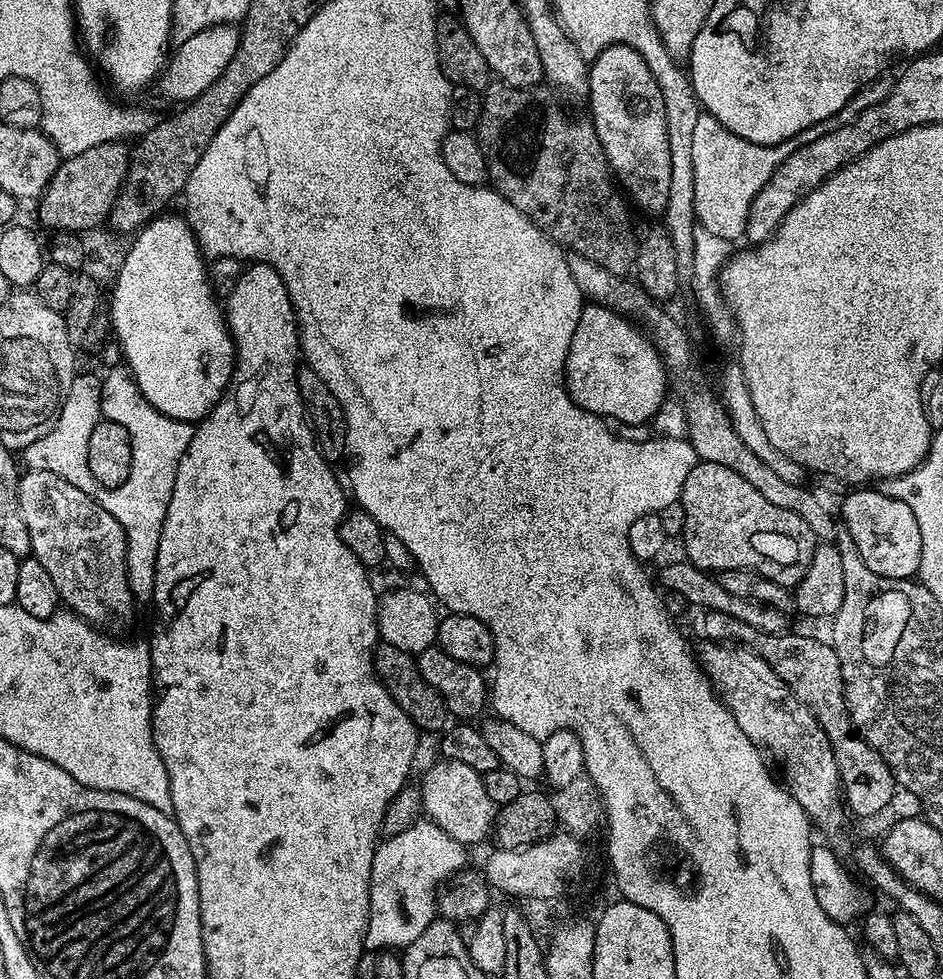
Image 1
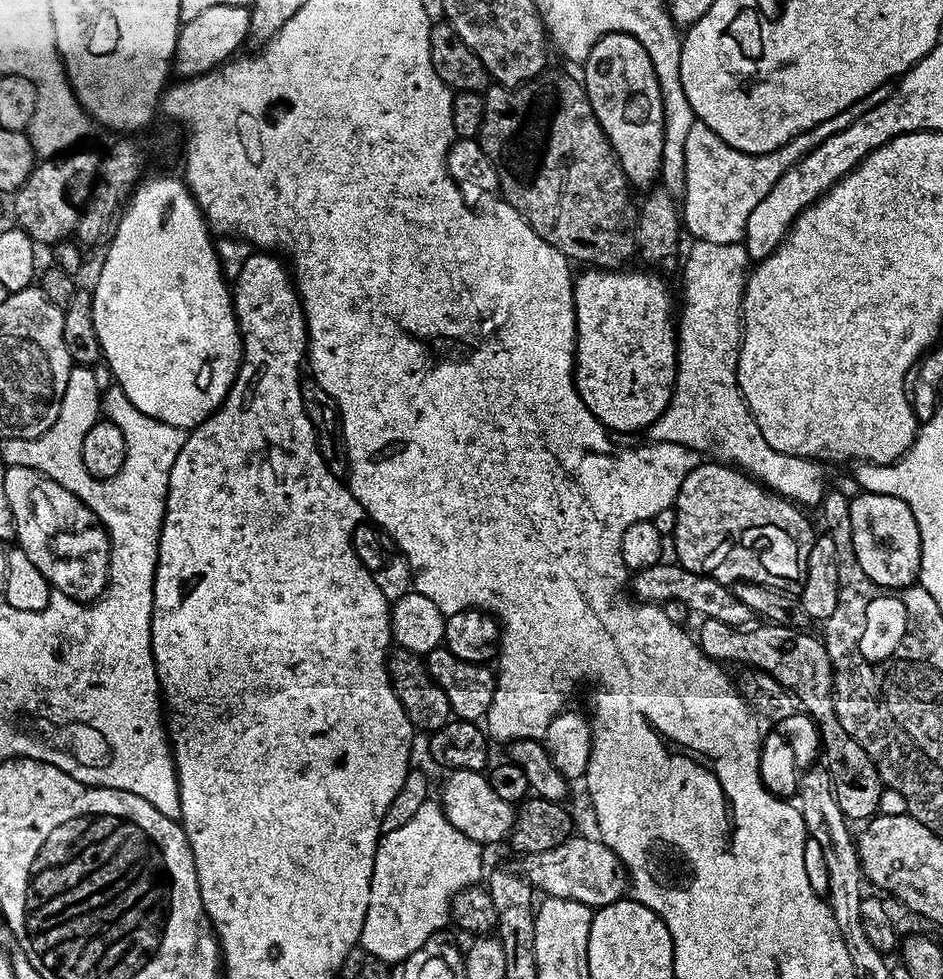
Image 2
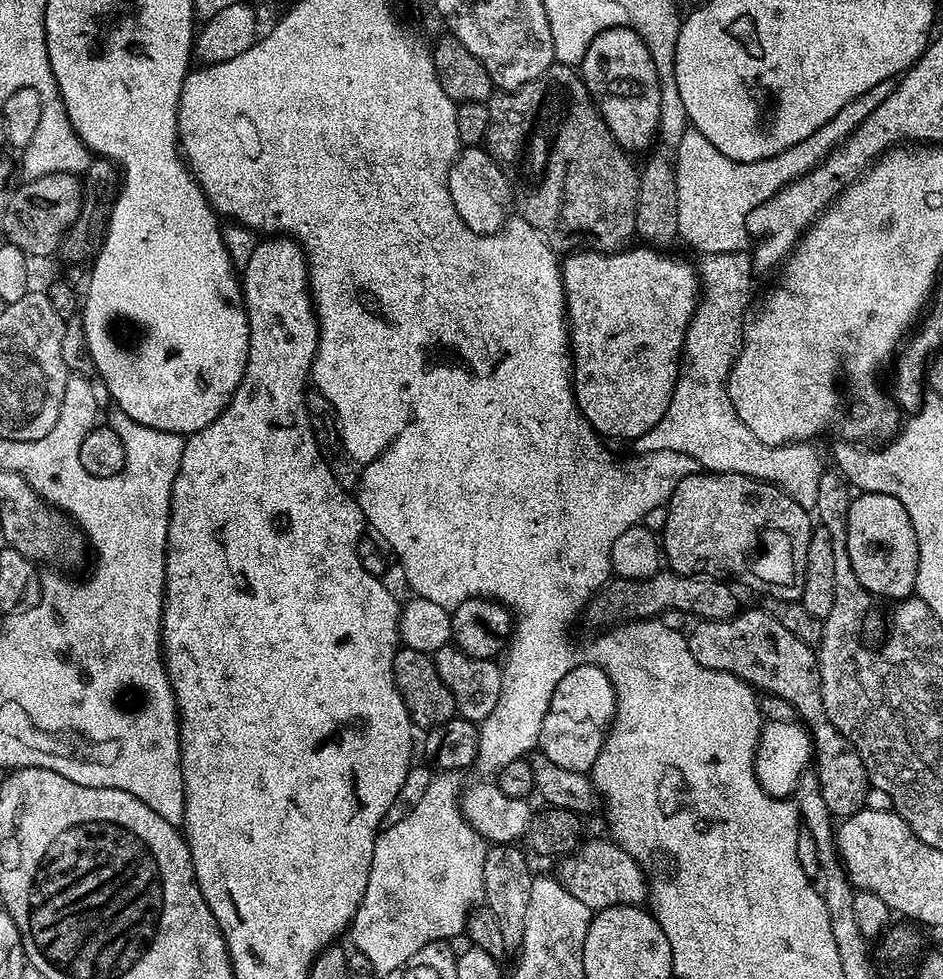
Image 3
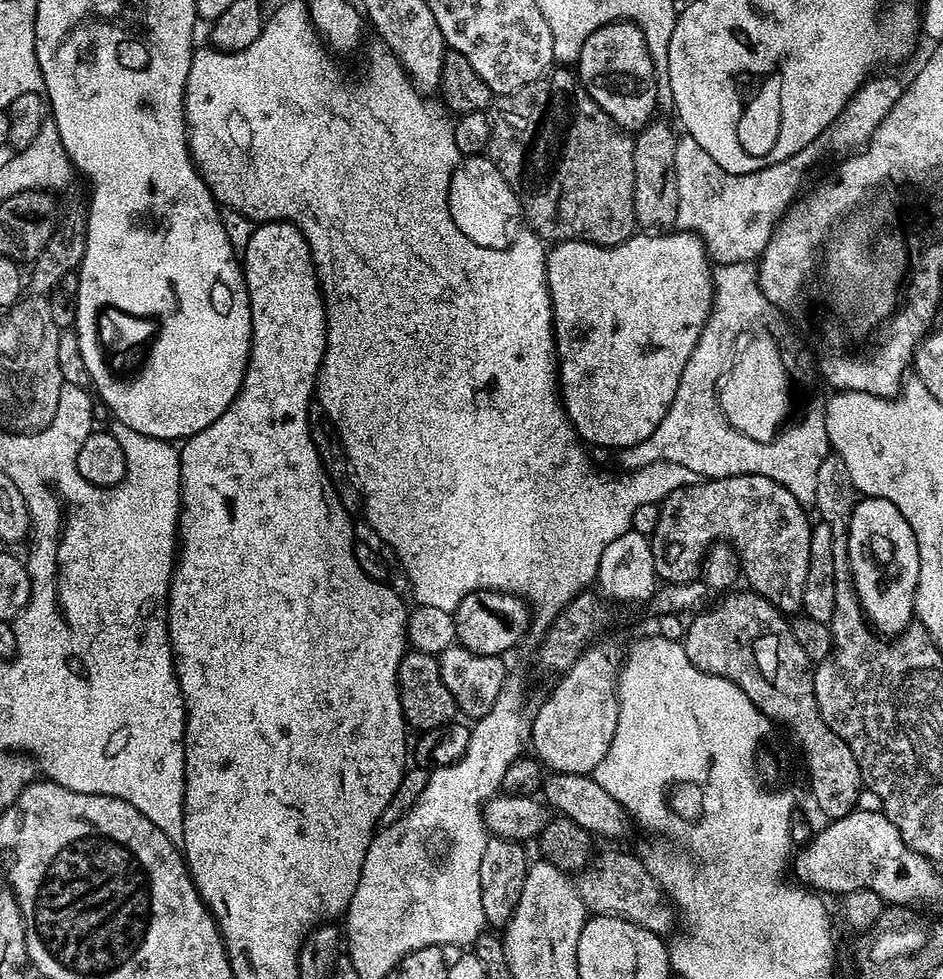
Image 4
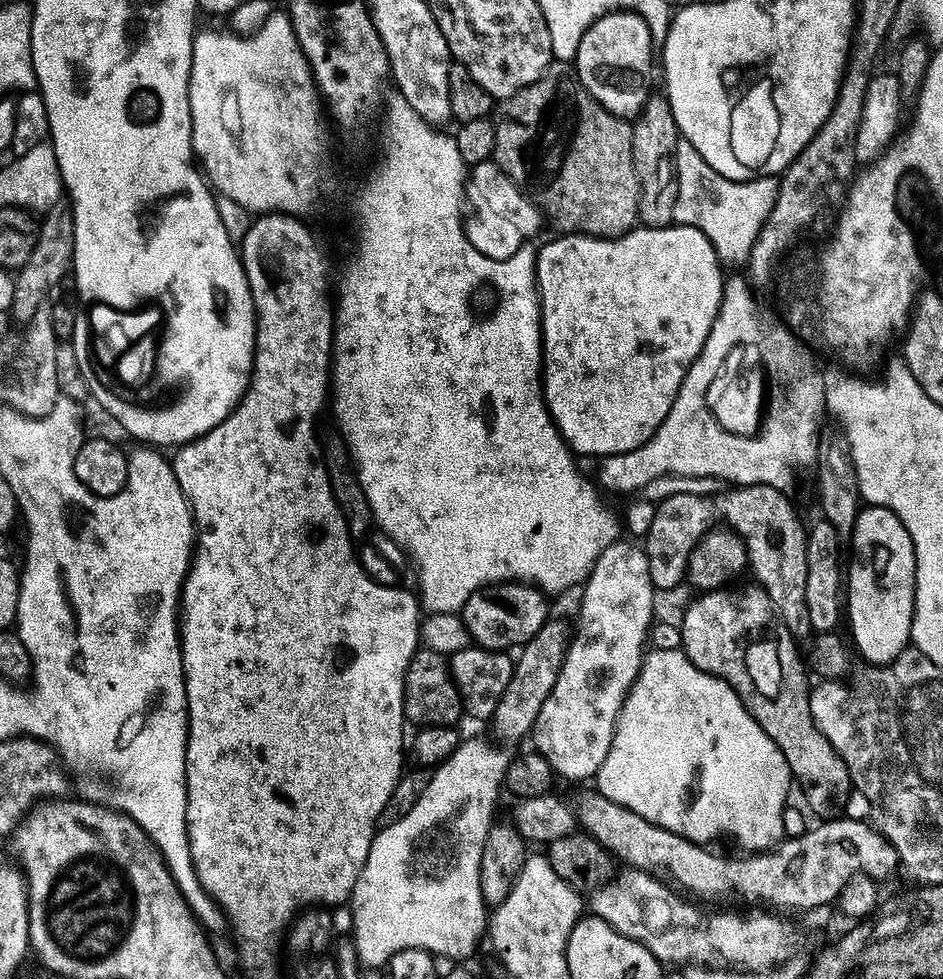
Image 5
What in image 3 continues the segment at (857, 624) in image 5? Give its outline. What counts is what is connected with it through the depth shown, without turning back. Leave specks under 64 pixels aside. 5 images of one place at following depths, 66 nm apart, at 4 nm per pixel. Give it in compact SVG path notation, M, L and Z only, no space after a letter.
M860 492L848 515L848 553L852 573L869 597L885 596L903 602L915 593L918 574L918 542L906 506L885 492Z

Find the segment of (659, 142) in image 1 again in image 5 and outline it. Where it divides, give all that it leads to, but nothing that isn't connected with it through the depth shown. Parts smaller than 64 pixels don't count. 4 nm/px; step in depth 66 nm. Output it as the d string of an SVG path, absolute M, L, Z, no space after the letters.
M607 12L582 34L574 61L574 75L610 114L635 118L652 88L652 35L650 26L633 12Z

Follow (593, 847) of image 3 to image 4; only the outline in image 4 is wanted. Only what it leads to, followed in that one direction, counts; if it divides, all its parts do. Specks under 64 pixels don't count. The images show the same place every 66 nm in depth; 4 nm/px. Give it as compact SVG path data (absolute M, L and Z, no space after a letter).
M604 852L595 857L578 876L580 896L589 913L621 916L657 934L671 933L674 909L664 895L653 869L628 852Z

